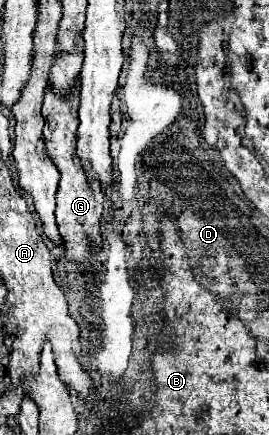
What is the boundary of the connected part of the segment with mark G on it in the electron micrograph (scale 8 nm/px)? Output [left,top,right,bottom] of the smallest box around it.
[42,85,104,263]

